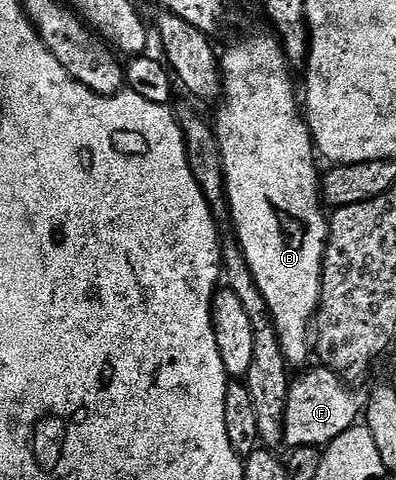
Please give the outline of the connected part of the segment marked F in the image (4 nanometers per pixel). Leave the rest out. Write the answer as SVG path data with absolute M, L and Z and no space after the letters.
M321 365L315 366L315 371L306 371L302 376L295 378L290 385L290 392L286 394L286 410L282 413L280 430L287 448L295 447L317 447L325 448L326 444L332 442L340 433L344 433L349 427L359 422L364 411L364 403L354 391L349 391L347 384L335 373Z

